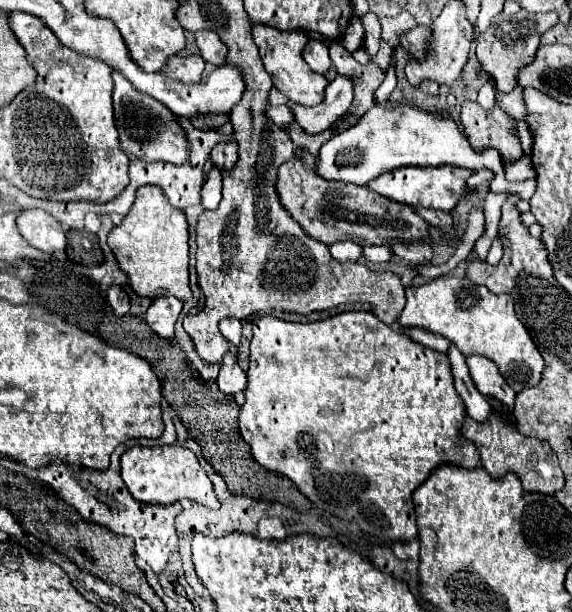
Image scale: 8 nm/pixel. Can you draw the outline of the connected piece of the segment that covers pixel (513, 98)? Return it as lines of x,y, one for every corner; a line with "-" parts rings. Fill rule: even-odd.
519,86
507,94
496,89
496,100
501,109
518,121
525,121
527,113
522,93
523,89

